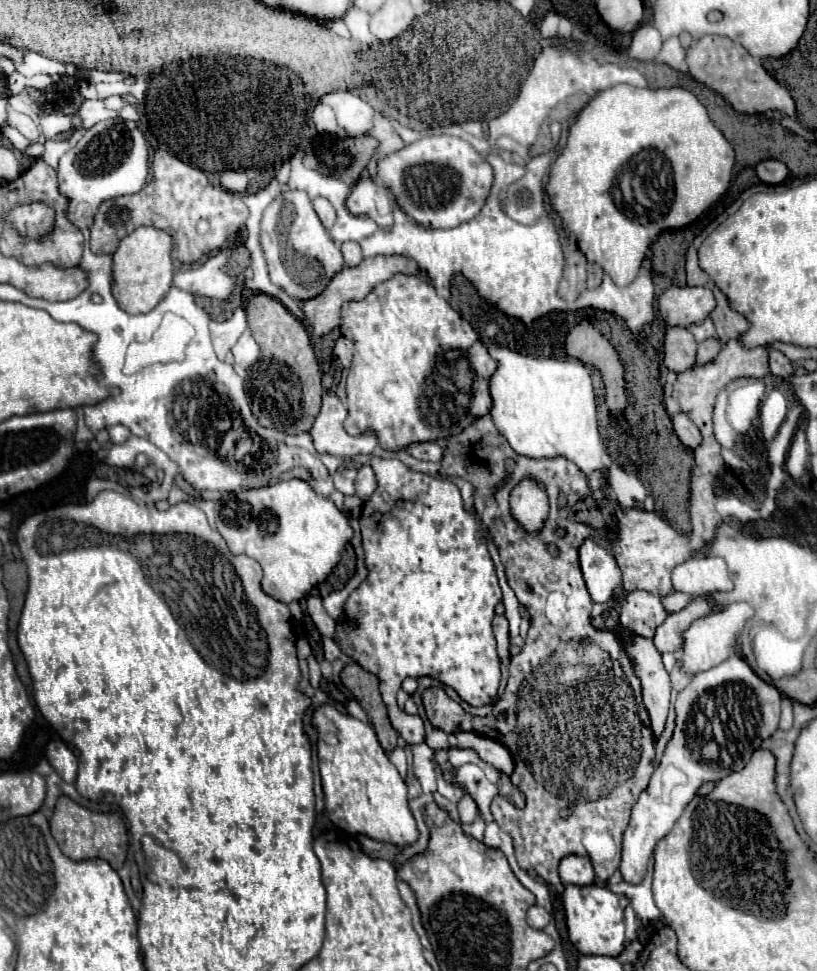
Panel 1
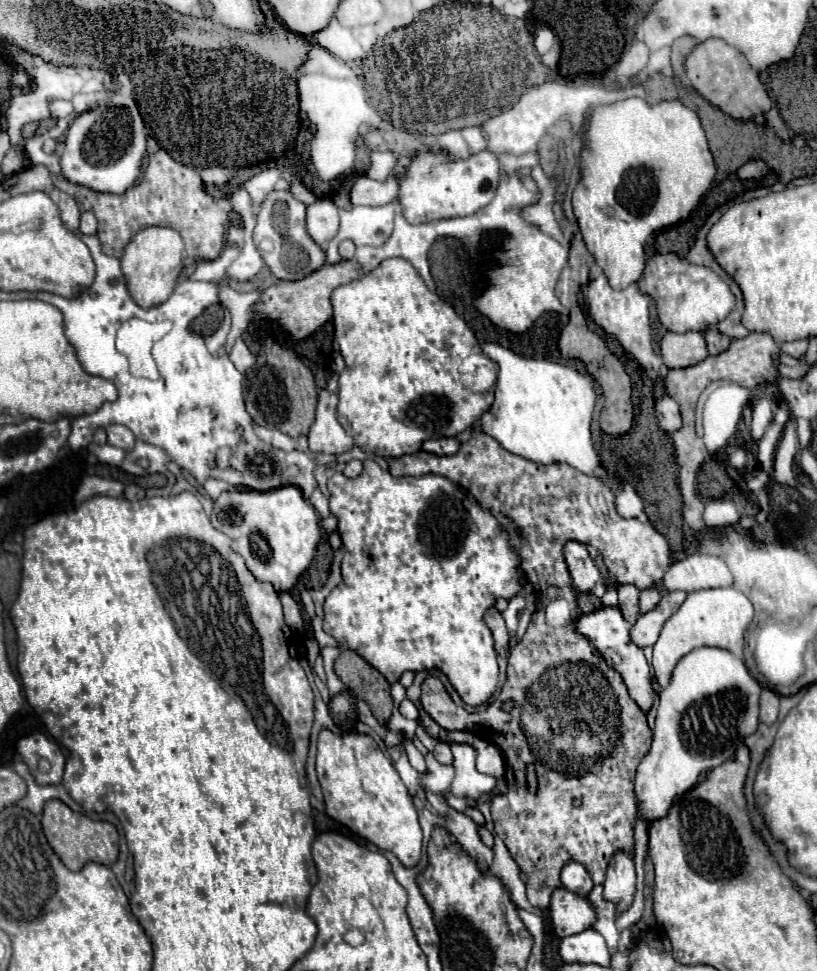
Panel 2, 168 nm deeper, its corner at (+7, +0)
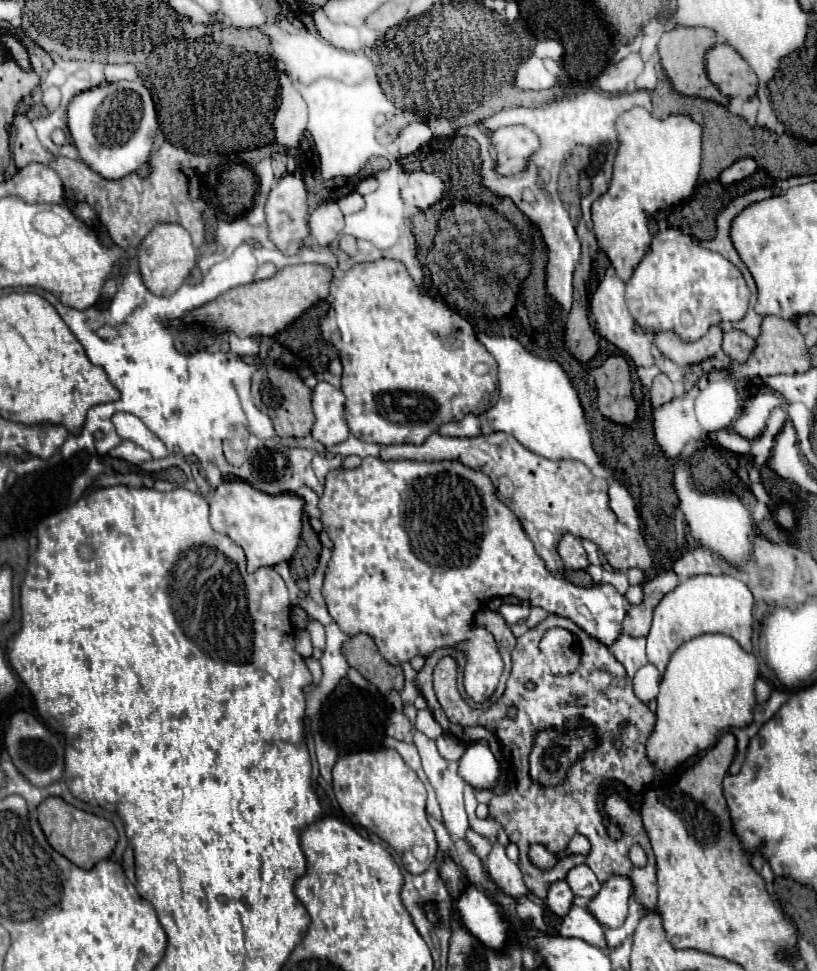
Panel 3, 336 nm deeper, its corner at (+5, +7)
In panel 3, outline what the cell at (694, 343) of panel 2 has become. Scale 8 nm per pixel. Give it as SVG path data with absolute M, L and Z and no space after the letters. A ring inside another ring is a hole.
M710 326L710 330L694 342L684 342L676 332L660 332L656 334L656 346L672 362L690 366L722 350L722 330L718 326Z

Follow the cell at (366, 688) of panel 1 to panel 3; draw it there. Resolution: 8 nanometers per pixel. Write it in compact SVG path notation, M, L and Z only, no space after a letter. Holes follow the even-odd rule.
M358 634L346 644L342 644L342 654L350 668L356 668L370 684L378 688L380 694L390 694L392 690L400 692L404 686L404 676L400 666L388 664L374 644L374 640L366 634Z

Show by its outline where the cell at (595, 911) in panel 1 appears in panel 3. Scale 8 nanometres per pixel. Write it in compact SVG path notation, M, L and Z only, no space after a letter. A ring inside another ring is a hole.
M564 880L554 882L554 884L548 888L546 904L550 906L550 910L552 910L556 916L564 918L566 912L570 912L572 904L574 904L574 894L572 894L570 886L568 886Z

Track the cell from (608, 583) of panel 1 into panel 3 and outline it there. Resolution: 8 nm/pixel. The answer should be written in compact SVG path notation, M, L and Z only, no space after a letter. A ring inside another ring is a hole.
M564 534L564 538L558 542L558 554L568 570L586 570L590 566L586 550L582 548L582 540L578 536Z

